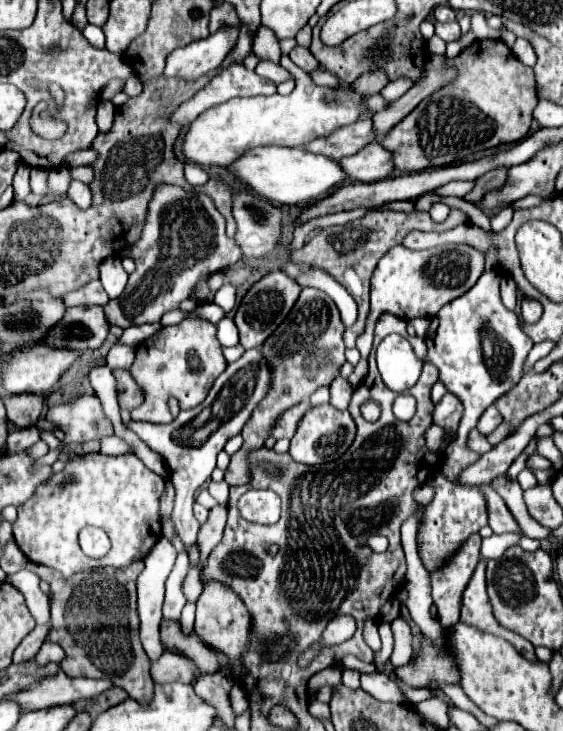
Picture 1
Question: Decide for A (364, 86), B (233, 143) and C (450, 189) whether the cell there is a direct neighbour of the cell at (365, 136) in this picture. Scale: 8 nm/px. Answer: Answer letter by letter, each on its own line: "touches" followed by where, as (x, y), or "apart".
A: apart
B: touches (331, 132)
C: apart

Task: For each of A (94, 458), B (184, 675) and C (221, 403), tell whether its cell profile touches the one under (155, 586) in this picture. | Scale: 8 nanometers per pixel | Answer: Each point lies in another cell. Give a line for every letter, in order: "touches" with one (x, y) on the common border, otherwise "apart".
A: touches (152, 547)
B: touches (159, 656)
C: touches (164, 586)

